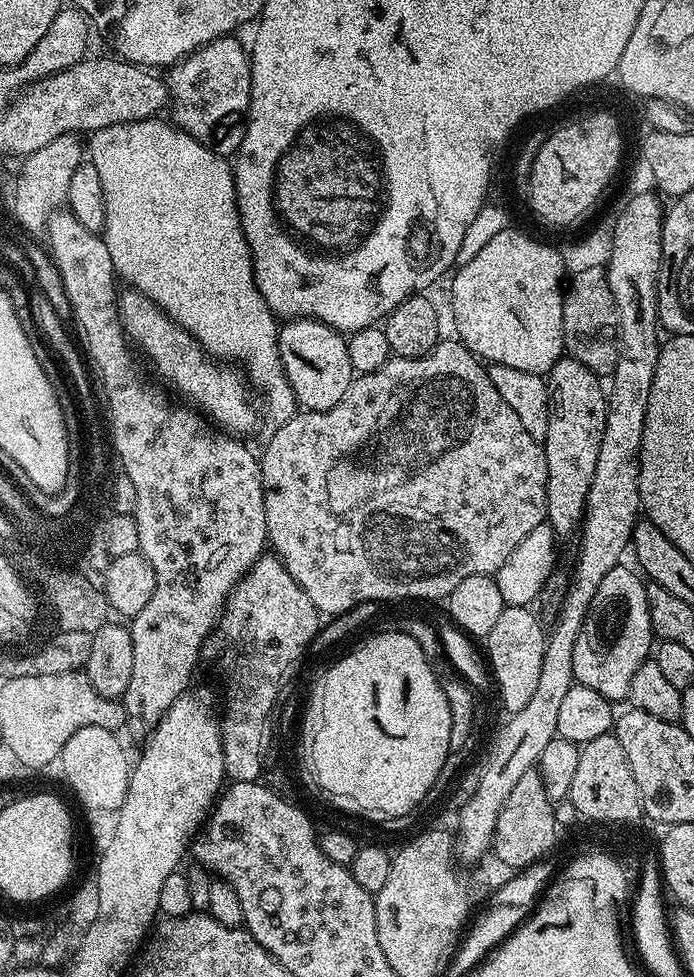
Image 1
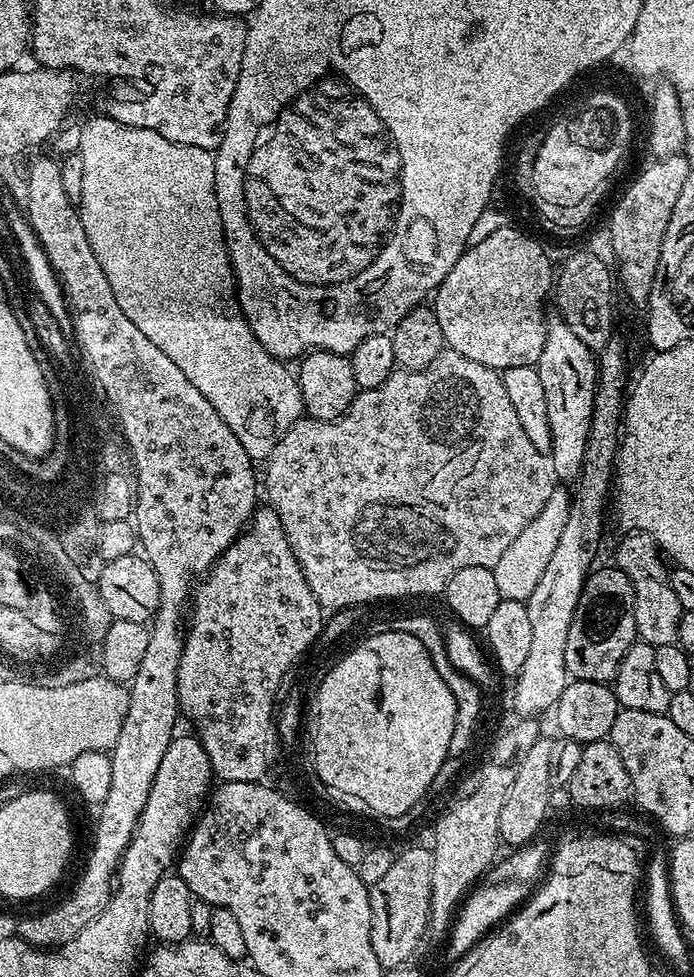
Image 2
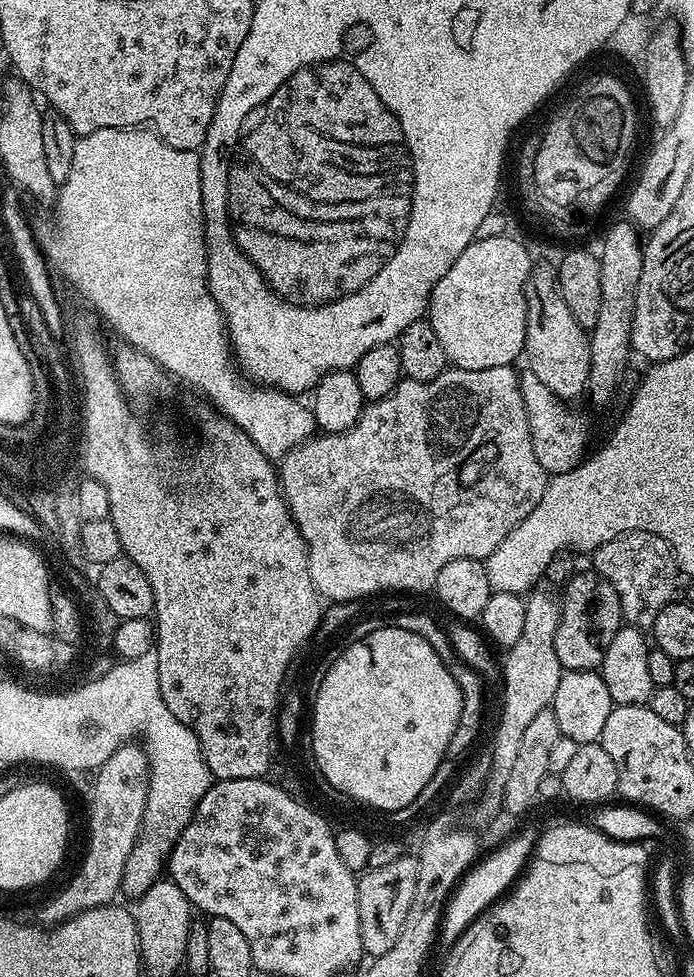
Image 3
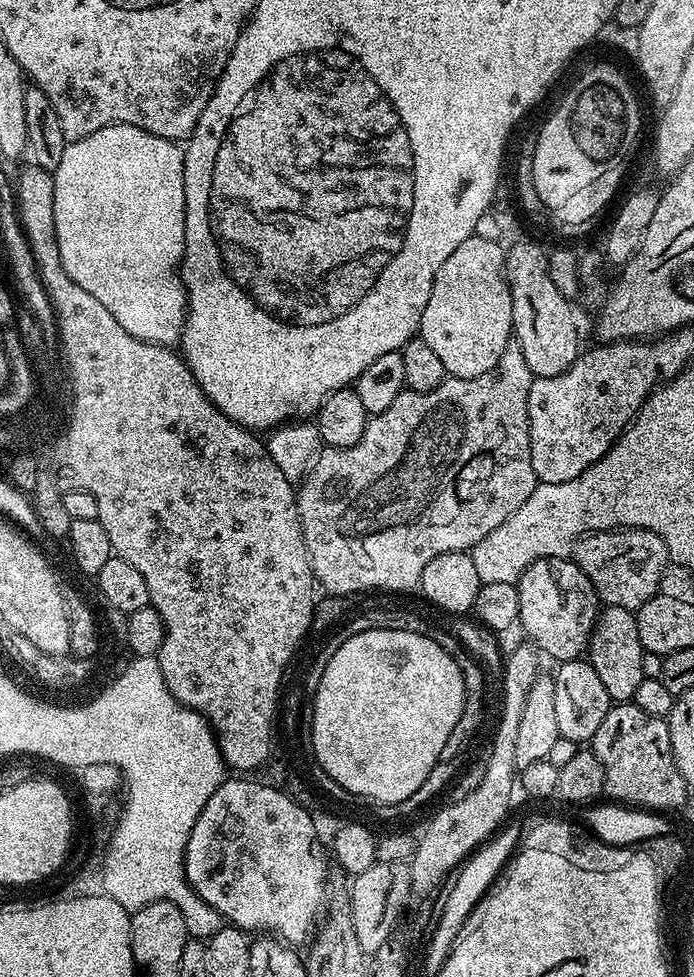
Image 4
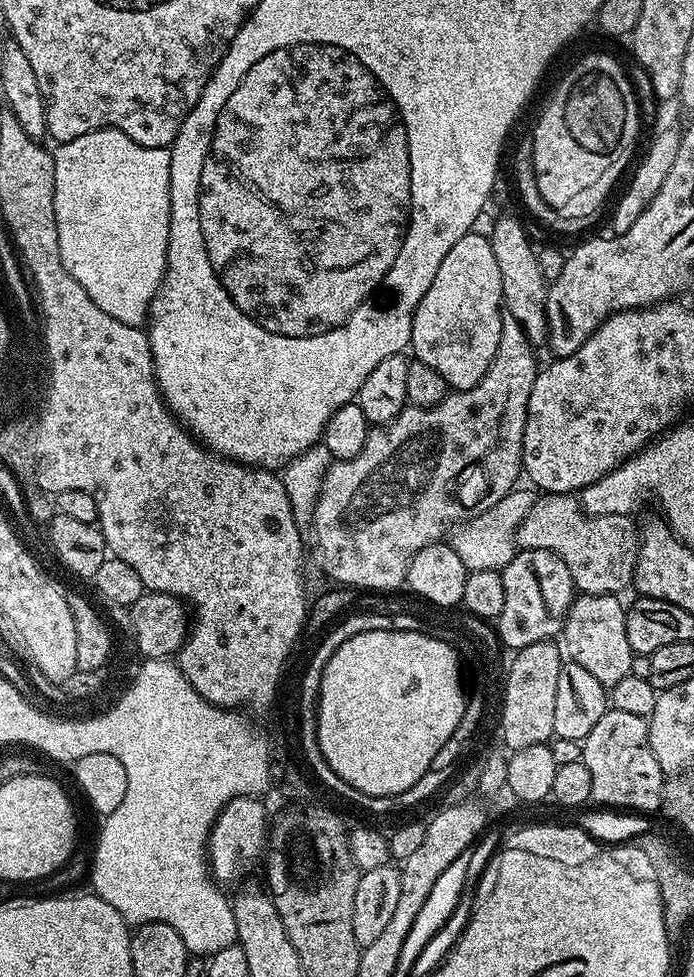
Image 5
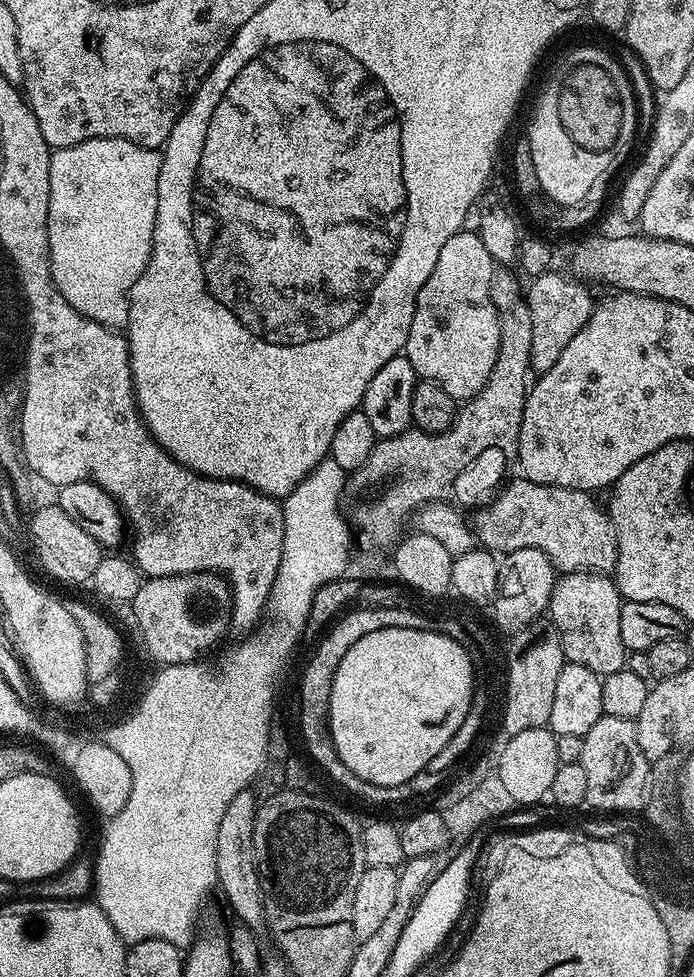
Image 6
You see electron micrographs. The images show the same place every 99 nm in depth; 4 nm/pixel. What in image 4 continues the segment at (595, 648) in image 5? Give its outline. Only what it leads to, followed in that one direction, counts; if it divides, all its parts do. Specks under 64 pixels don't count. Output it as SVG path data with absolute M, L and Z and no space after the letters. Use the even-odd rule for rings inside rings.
M608 606L597 615L592 626L592 639L586 649L586 659L594 666L602 686L606 686L606 694L614 702L628 702L635 697L638 686L645 679L642 674L644 653L633 609Z

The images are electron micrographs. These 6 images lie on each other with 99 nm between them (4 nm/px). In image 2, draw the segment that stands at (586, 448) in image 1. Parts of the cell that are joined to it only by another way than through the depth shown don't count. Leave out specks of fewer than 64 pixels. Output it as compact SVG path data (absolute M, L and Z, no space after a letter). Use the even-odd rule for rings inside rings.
M559 318L549 319L544 329L542 354L535 364L536 376L546 402L546 418L550 426L552 475L557 481L575 481L580 475L586 454L586 438L590 438L590 418L596 393L597 357Z

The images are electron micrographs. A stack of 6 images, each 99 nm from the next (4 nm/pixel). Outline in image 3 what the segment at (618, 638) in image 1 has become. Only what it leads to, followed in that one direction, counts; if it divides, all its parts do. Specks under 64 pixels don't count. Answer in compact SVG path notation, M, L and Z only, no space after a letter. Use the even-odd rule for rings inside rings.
M594 570L577 571L562 592L558 630L554 634L554 650L558 650L561 669L570 672L591 672L599 669L610 638L622 627L618 590Z

